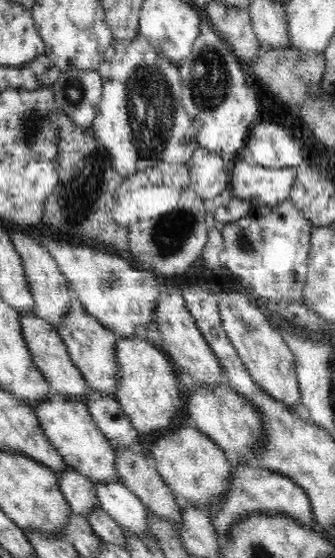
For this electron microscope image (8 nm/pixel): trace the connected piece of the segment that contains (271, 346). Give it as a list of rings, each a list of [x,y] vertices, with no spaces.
[[[239,290],[219,294],[218,307],[223,328],[253,380],[271,398],[287,406],[295,406],[300,402],[301,393],[294,355],[282,334],[269,323],[269,318],[263,313],[264,308],[253,304],[254,301],[247,296],[246,292]]]

